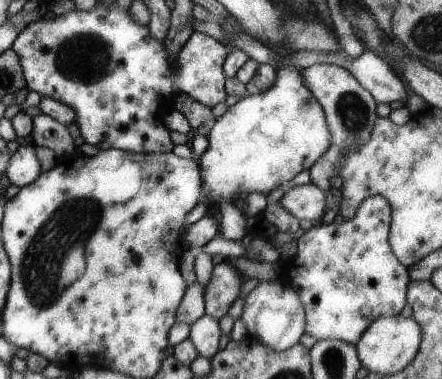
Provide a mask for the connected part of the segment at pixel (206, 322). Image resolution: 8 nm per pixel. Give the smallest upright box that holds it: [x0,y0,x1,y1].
[187,314,220,359]

